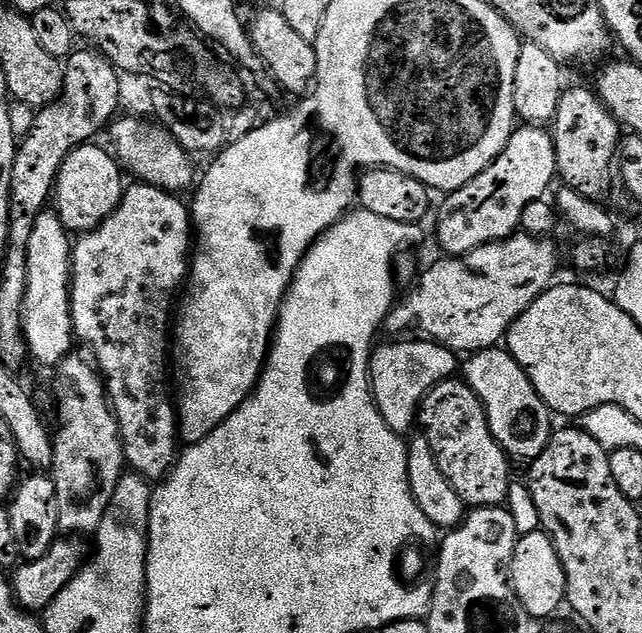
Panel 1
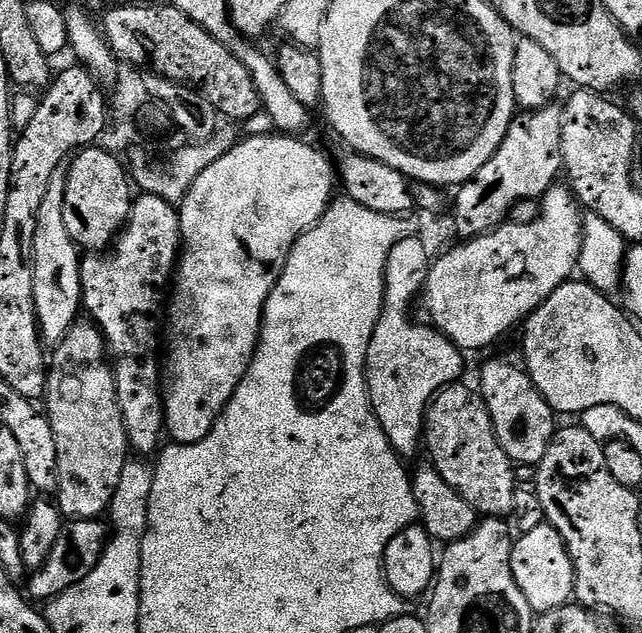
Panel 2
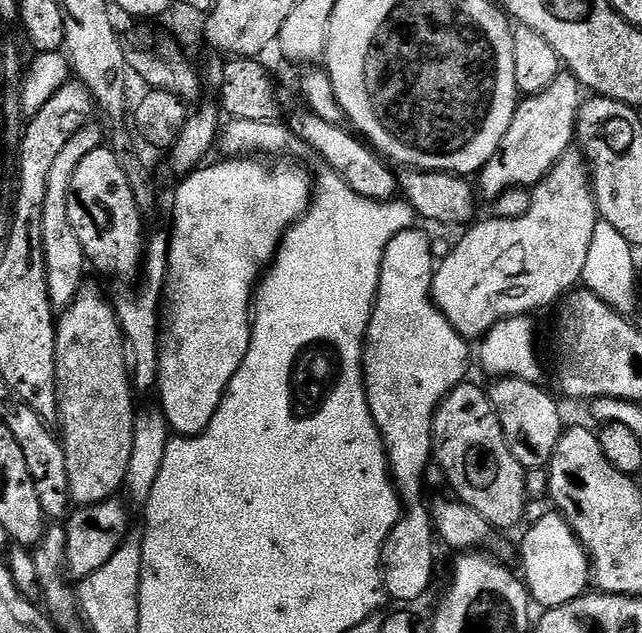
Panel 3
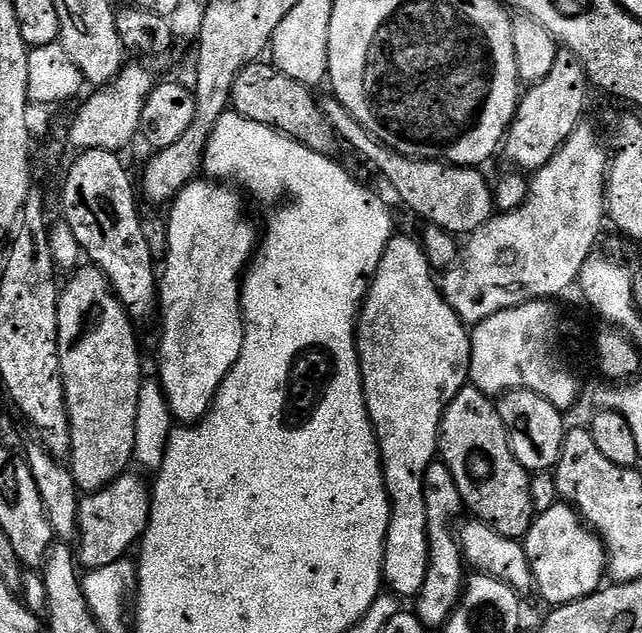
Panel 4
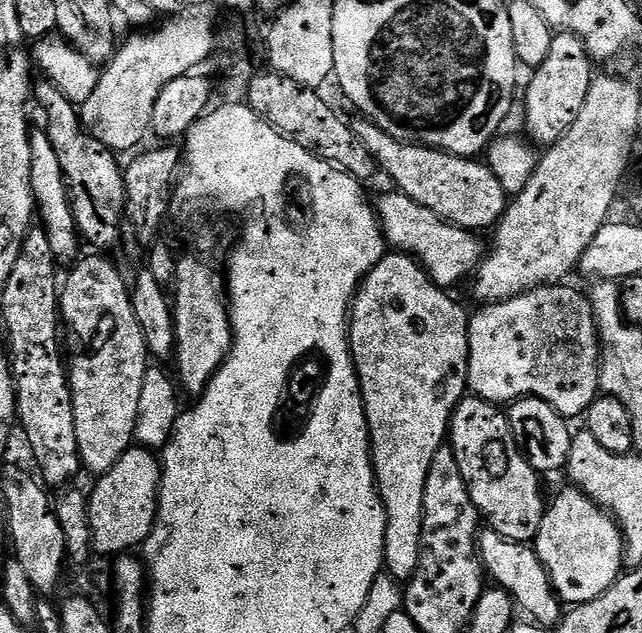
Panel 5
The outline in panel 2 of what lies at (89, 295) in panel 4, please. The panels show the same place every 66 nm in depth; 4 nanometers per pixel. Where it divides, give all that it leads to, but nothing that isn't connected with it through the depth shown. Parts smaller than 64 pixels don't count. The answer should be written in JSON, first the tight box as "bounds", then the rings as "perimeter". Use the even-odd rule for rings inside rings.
{"bounds":[42,322,130,521],"perimeter":[[[83,322],[75,323],[69,332],[65,334],[64,340],[55,345],[54,350],[56,350],[56,353],[53,351],[50,356],[48,385],[44,391],[44,399],[42,401],[43,407],[46,409],[48,422],[53,428],[54,438],[57,439],[58,482],[60,485],[58,491],[55,493],[54,500],[60,509],[61,517],[67,518],[69,521],[94,520],[103,517],[107,513],[114,498],[114,490],[118,490],[118,477],[120,477],[122,470],[128,465],[130,459],[128,431],[124,425],[122,410],[120,409],[120,402],[118,400],[118,390],[116,389],[116,373],[113,365],[110,363],[110,353],[104,338],[104,333],[91,322],[85,322],[85,324]]]}

